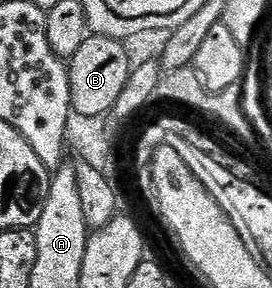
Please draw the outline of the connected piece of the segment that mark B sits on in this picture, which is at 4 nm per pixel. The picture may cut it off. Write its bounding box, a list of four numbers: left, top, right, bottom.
[69,34,132,117]

